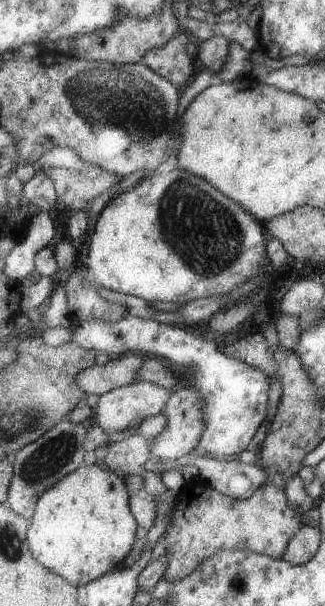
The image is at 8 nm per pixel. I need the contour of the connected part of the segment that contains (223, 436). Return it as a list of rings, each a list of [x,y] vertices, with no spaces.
[[[124,317],[118,322],[93,320],[74,331],[72,341],[85,349],[106,352],[110,358],[129,353],[148,353],[165,361],[171,361],[192,370],[191,385],[200,389],[205,400],[203,415],[207,422],[203,439],[192,453],[201,457],[204,452],[214,456],[238,456],[240,452],[253,448],[261,436],[266,412],[268,412],[268,394],[270,377],[254,365],[229,357],[211,340],[202,336],[192,336],[184,326],[168,325],[142,318]]]

